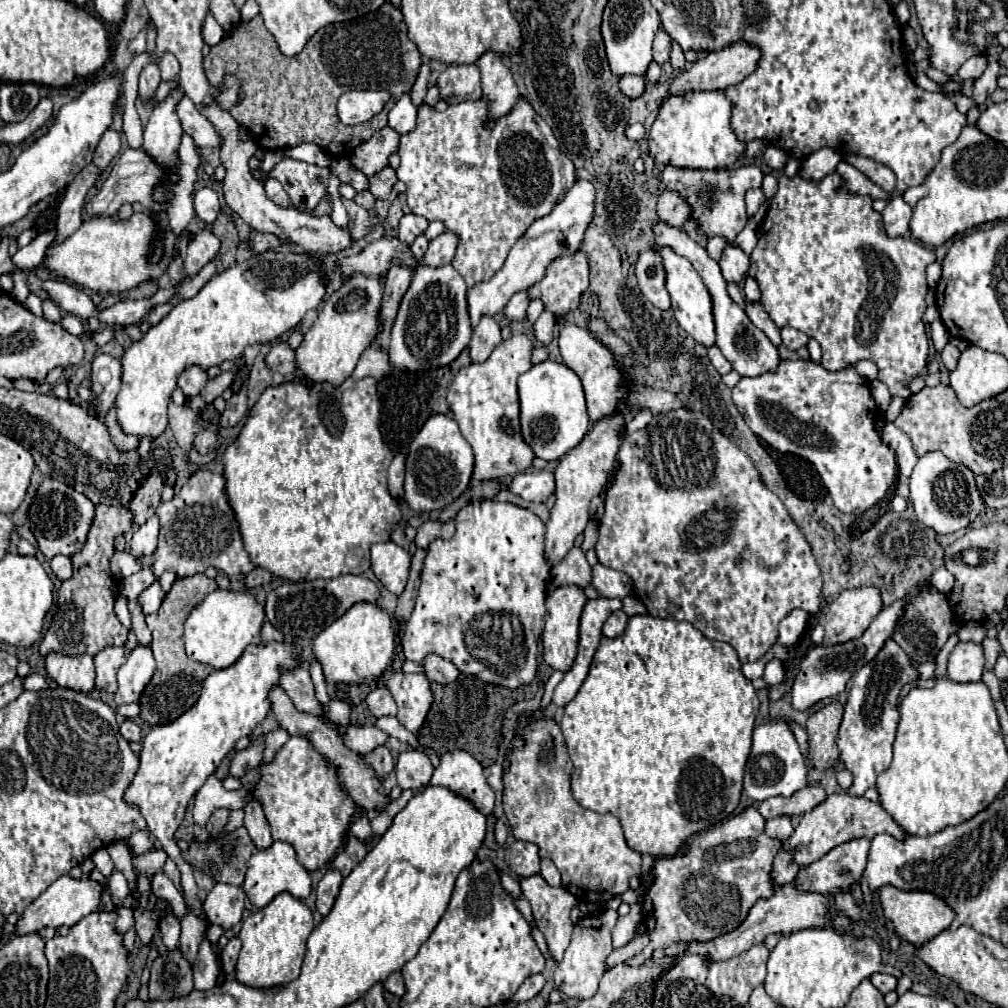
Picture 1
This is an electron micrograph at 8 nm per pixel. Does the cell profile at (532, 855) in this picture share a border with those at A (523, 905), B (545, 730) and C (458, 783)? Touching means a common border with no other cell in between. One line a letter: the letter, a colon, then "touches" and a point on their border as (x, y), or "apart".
A: apart
B: touches (531, 842)
C: apart

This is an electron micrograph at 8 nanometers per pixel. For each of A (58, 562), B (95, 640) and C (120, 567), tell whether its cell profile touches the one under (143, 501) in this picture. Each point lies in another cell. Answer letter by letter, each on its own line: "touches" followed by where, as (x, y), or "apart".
A: apart
B: touches (131, 516)
C: apart

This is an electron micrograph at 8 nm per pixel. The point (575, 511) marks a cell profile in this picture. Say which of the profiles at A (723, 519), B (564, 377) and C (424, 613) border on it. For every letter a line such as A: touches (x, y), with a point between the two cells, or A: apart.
A: touches (615, 467)
B: touches (574, 446)
C: touches (543, 548)

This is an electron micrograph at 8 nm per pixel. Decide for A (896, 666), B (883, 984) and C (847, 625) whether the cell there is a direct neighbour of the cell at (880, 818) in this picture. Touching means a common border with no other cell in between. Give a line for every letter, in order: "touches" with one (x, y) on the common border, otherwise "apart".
A: touches (853, 796)
B: apart
C: apart

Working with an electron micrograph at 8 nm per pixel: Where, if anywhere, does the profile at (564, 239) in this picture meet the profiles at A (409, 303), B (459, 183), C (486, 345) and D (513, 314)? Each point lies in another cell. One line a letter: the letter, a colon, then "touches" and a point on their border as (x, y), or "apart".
A: touches (467, 309)
B: touches (524, 233)
C: touches (480, 320)
D: touches (512, 296)

